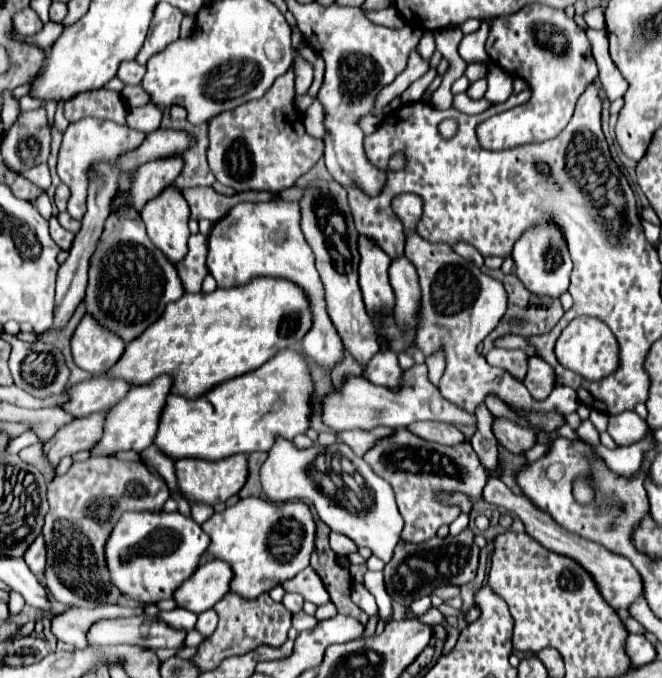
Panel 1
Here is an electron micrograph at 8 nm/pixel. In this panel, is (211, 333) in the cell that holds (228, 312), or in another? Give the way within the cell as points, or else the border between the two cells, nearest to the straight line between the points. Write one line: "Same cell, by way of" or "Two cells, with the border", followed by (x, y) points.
Same cell, by way of (219, 323)

